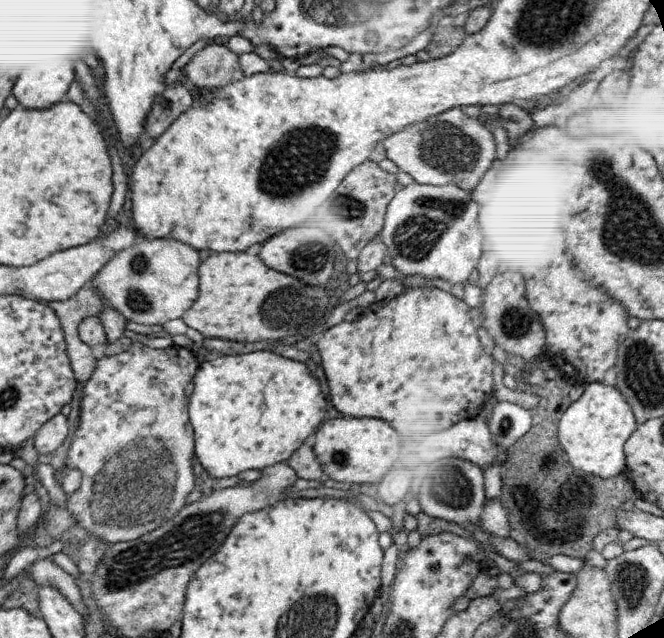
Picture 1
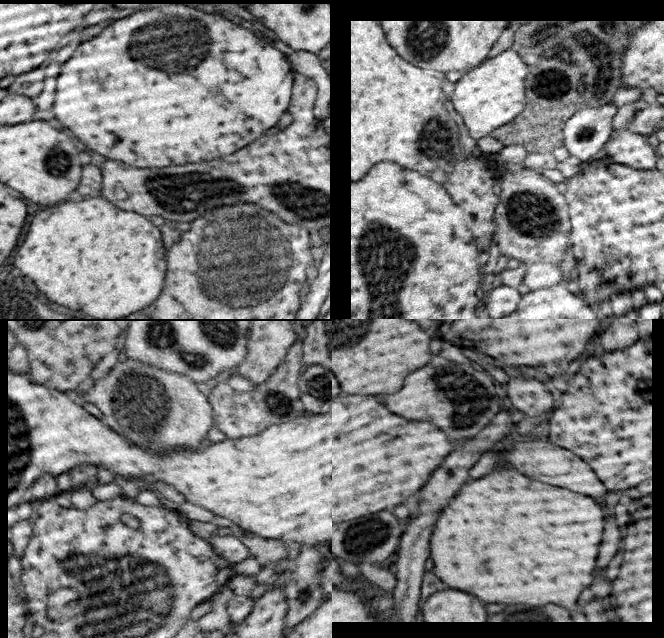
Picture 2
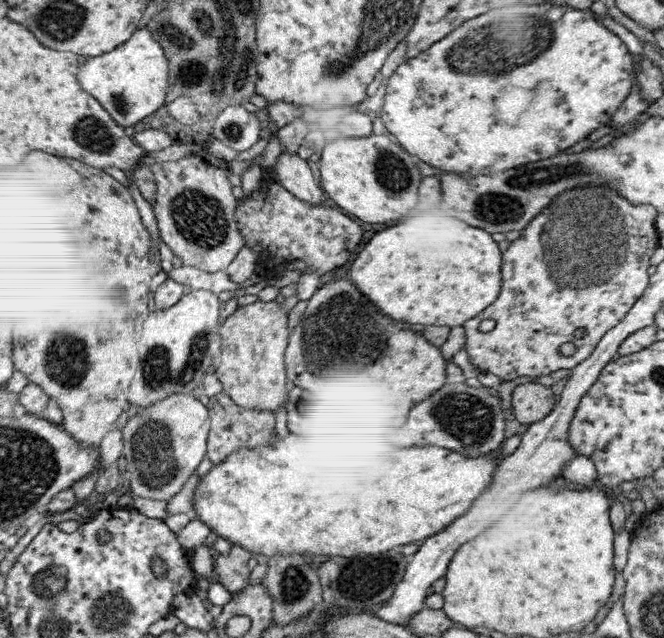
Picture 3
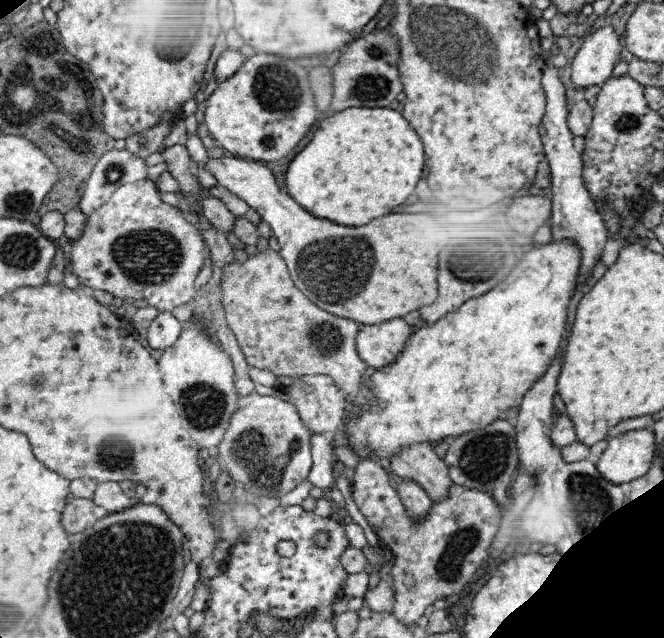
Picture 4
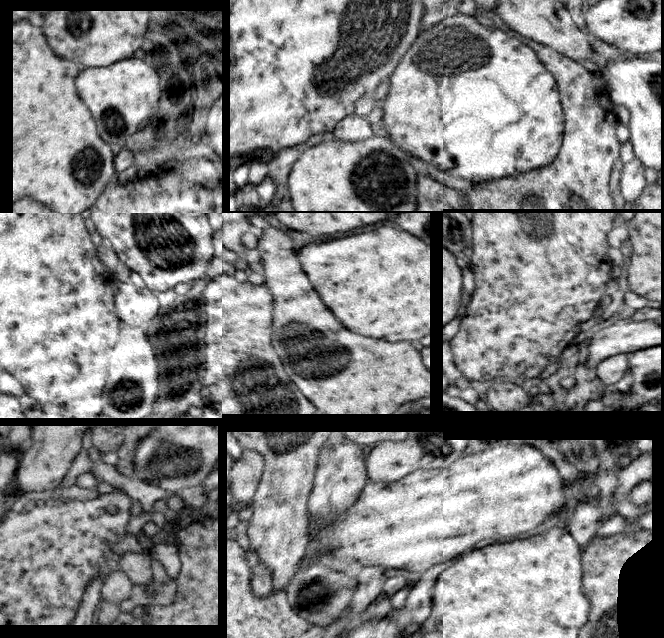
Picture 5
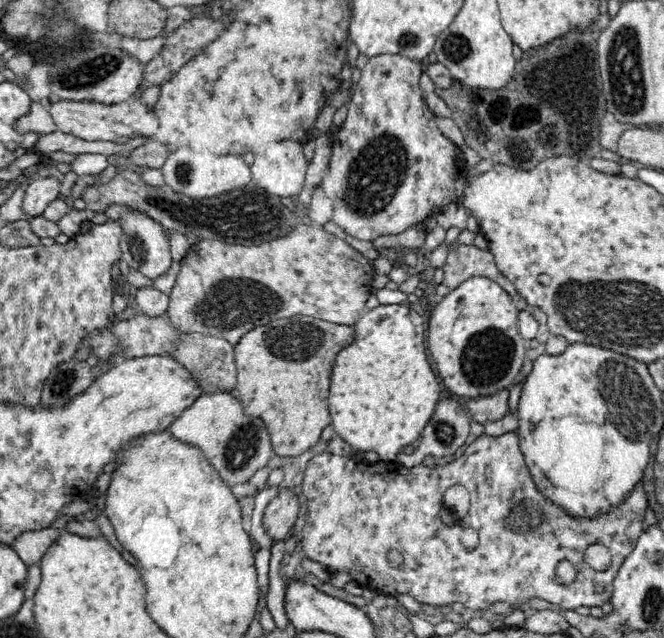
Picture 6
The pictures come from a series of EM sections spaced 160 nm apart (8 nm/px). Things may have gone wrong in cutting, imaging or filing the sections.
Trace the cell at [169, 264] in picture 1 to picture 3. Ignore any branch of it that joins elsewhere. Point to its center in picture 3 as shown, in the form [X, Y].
[462, 420]

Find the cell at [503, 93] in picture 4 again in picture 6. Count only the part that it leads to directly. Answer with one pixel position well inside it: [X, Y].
[353, 514]

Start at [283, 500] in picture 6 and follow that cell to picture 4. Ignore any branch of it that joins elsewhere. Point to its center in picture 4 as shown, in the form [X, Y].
[525, 216]

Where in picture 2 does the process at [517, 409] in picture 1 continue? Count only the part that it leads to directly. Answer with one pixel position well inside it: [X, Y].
[586, 132]

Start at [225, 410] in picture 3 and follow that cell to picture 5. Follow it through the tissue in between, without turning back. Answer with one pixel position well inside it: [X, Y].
[245, 470]

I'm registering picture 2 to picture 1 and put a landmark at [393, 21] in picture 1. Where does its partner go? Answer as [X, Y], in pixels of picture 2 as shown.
[112, 530]

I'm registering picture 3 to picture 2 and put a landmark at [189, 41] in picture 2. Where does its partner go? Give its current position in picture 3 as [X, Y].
[525, 50]

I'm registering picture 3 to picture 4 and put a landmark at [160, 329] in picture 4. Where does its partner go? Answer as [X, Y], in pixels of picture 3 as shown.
[172, 287]

